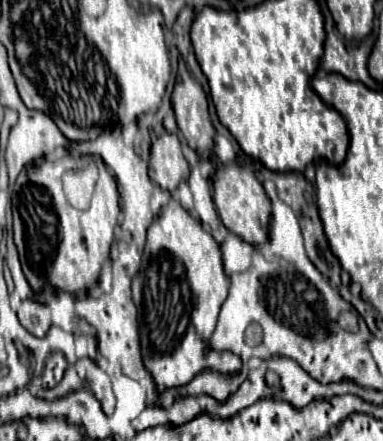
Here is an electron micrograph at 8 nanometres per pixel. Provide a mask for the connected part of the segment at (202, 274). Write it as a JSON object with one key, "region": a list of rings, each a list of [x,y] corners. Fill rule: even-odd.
{"region":[[[171,200],[169,206],[163,210],[163,214],[157,216],[155,222],[153,222],[153,224],[149,226],[149,230],[147,230],[147,246],[145,246],[145,250],[143,250],[143,264],[141,264],[141,270],[137,272],[137,276],[133,278],[133,288],[131,288],[133,302],[135,302],[137,314],[139,314],[139,338],[141,338],[143,364],[145,364],[147,372],[153,376],[155,388],[157,388],[159,394],[161,394],[163,390],[167,390],[167,388],[177,388],[177,386],[189,384],[189,382],[191,382],[197,374],[201,374],[203,370],[213,370],[213,372],[219,372],[219,374],[235,374],[235,372],[241,370],[241,358],[239,358],[239,356],[235,356],[235,354],[231,354],[231,352],[209,352],[209,354],[205,354],[205,344],[203,344],[203,340],[207,340],[207,338],[213,334],[213,330],[215,330],[217,314],[219,314],[221,304],[223,304],[225,298],[227,298],[227,292],[229,292],[229,276],[227,276],[225,270],[223,270],[223,258],[221,258],[221,248],[219,248],[217,240],[215,240],[209,232],[205,232],[203,226],[201,226],[201,222],[195,220],[177,200]]]}

